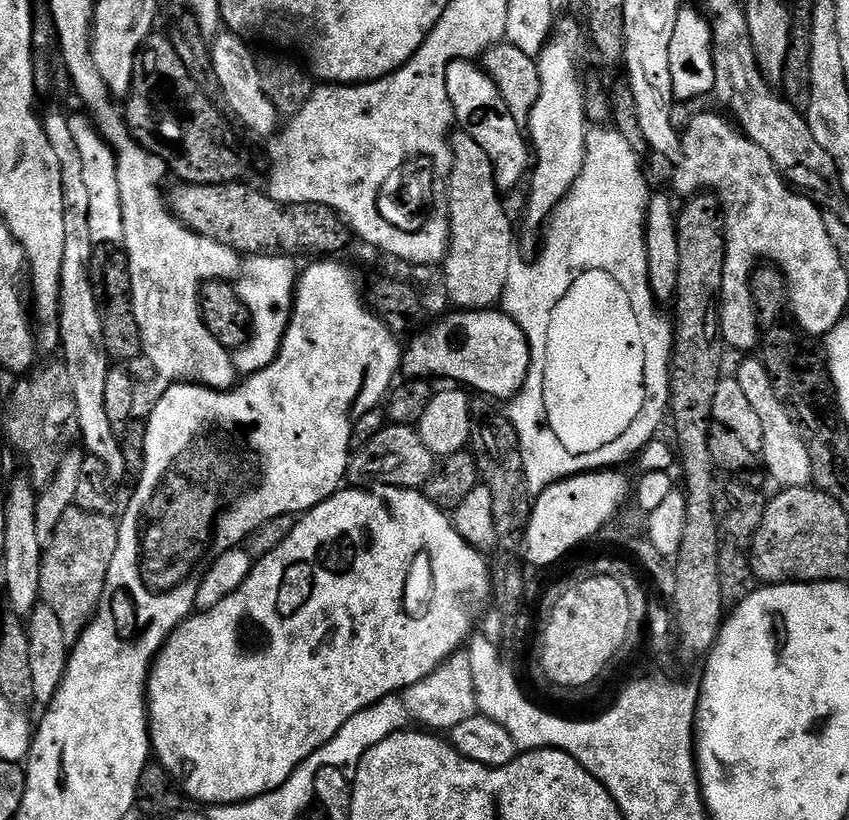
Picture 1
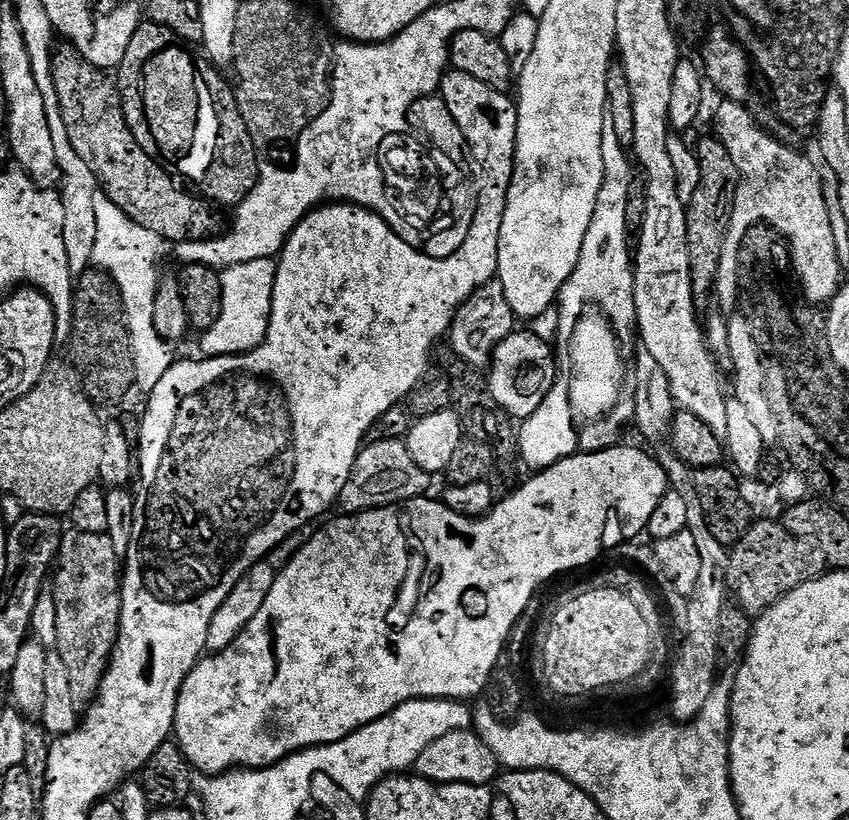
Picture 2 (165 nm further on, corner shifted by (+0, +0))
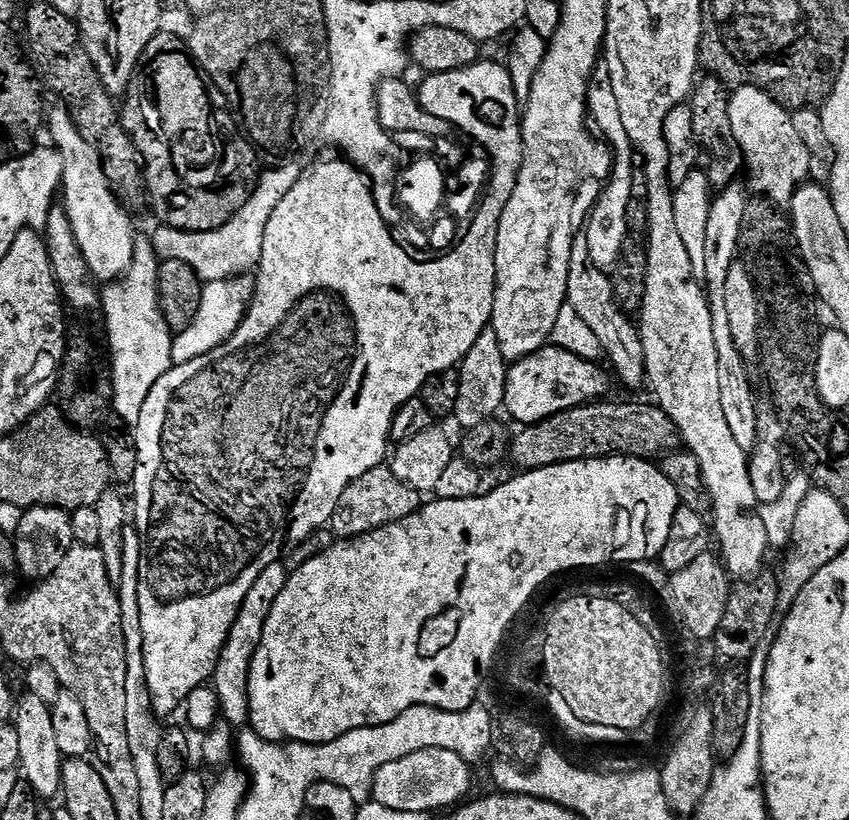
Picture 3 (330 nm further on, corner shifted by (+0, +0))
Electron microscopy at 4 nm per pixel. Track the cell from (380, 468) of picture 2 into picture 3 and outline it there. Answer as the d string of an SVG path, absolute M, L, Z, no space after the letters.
M381 466L362 474L346 490L342 490L342 498L338 498L336 509L330 521L331 530L336 538L364 536L367 532L378 530L390 522L398 522L422 507L421 493L392 473L391 467Z

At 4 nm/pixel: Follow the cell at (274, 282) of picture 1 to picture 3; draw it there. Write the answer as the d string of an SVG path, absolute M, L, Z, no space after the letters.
M251 273L232 276L230 279L207 281L204 284L202 302L199 303L198 314L195 315L194 322L186 330L173 337L173 365L193 361L194 358L213 352L218 346L228 341L244 321L255 292L256 280Z

